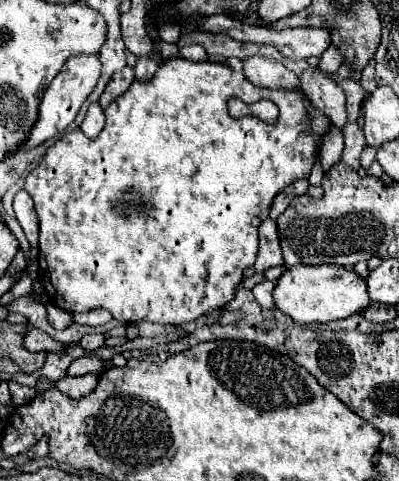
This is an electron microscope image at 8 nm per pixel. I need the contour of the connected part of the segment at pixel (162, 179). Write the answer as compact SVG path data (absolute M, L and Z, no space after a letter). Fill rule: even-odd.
M181 57L165 59L155 77L147 83L133 81L133 85L119 97L119 101L113 101L111 107L105 109L105 127L99 133L97 139L85 137L79 129L65 133L59 141L55 141L43 161L29 171L25 179L25 191L35 201L35 211L39 215L39 281L49 297L49 301L65 309L69 313L79 311L93 311L93 309L107 309L113 319L121 323L161 323L161 325L183 325L199 315L211 313L221 309L233 299L233 293L243 279L243 269L251 267L257 257L259 239L257 239L257 227L261 221L269 217L269 207L273 197L283 191L289 183L309 177L311 165L317 159L319 141L329 129L329 119L311 105L311 101L301 91L287 91L287 89L261 89L251 85L243 73L235 73L229 65L219 63L193 63ZM229 99L241 99L243 103L251 105L261 99L269 99L279 107L279 119L275 125L267 125L261 119L253 115L245 115L239 119L233 119L227 111Z

